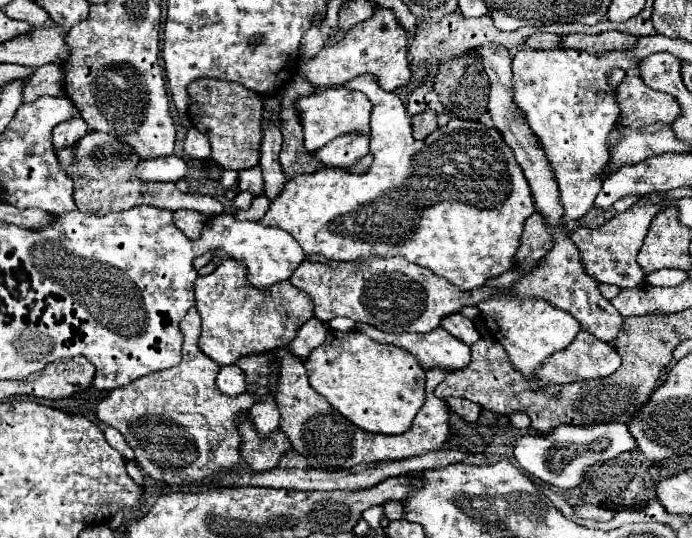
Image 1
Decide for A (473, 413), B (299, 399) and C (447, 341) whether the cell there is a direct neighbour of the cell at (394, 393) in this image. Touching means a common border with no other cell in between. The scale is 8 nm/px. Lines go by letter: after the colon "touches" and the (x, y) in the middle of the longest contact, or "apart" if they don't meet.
A: apart
B: touches (352, 422)
C: touches (394, 345)

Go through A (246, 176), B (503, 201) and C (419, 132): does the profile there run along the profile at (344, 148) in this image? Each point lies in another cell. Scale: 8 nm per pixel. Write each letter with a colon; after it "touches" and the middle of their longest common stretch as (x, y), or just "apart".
A: apart
B: touches (335, 166)
C: apart

